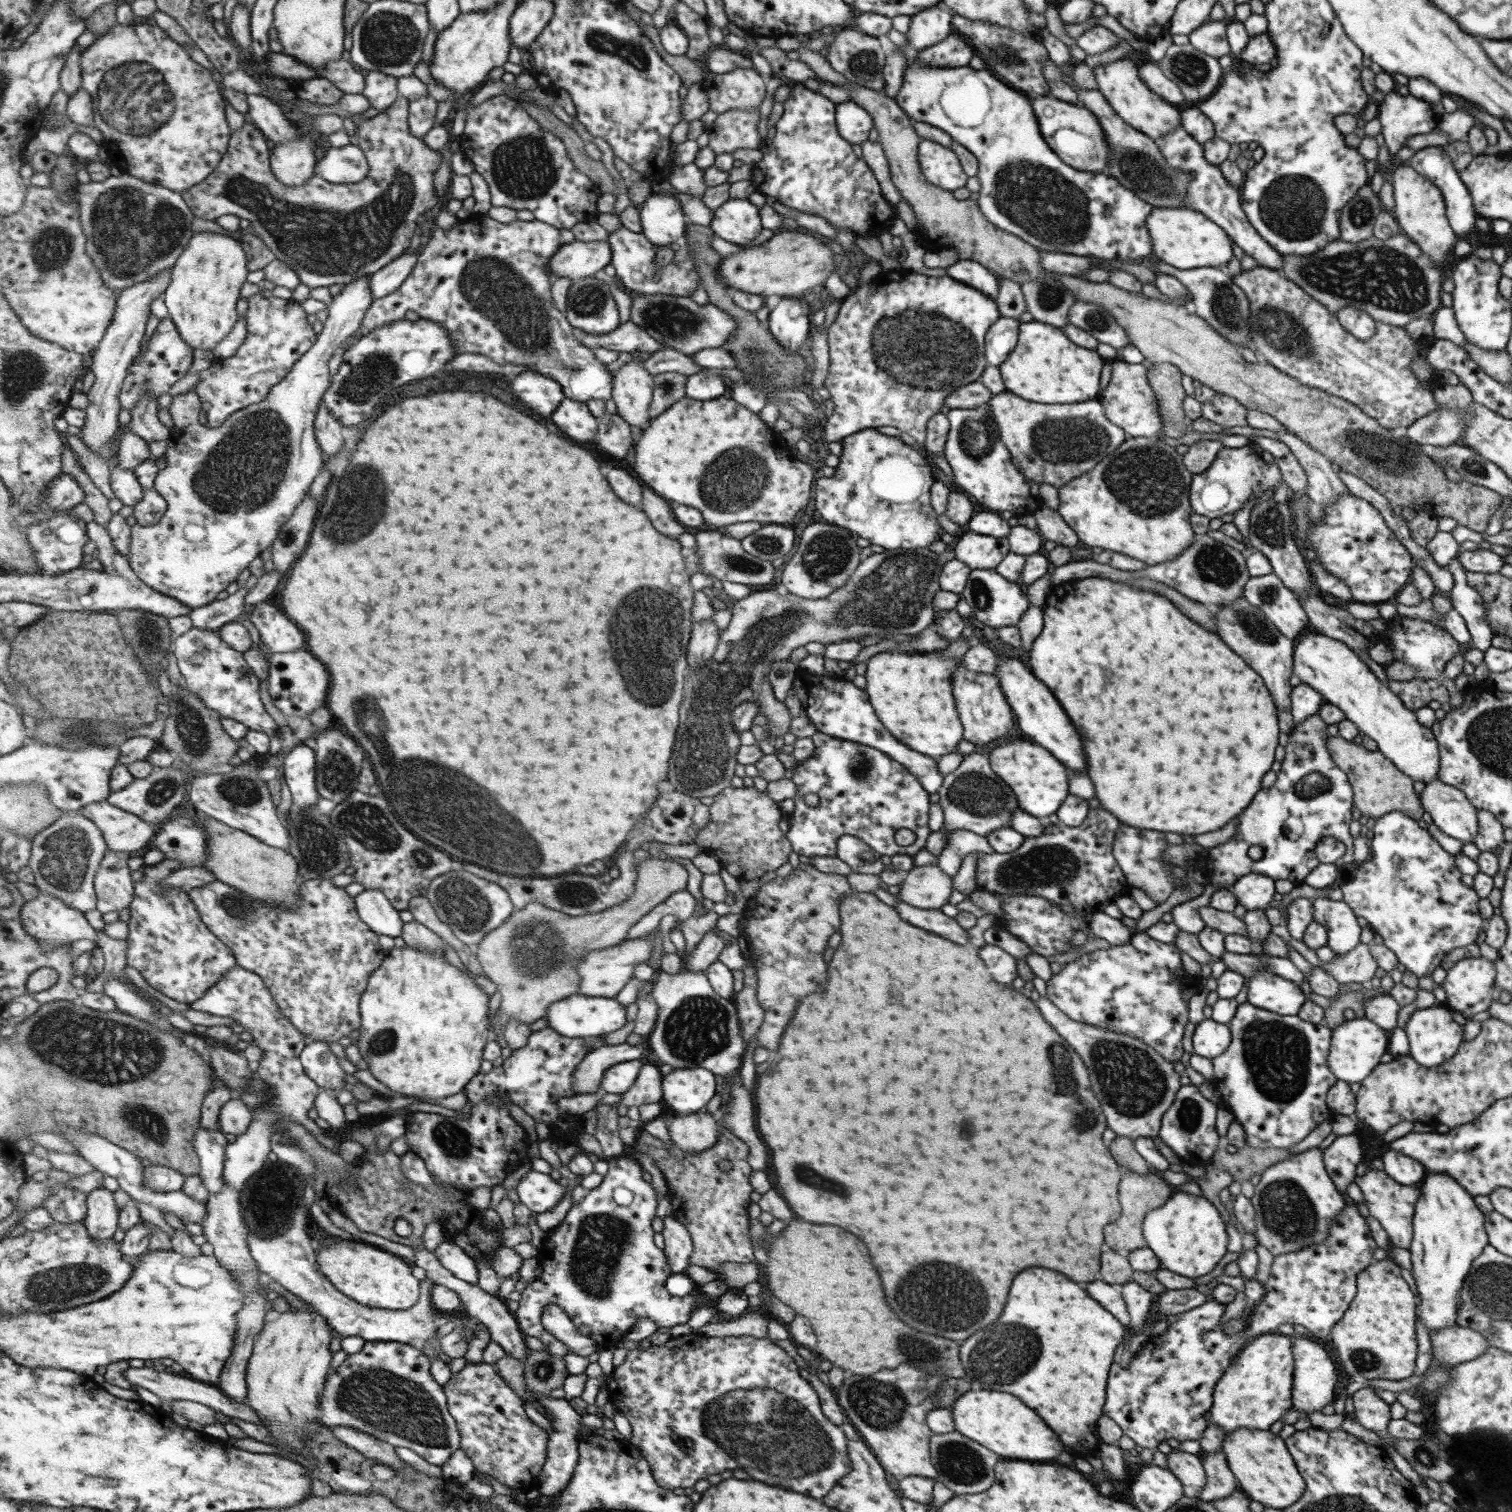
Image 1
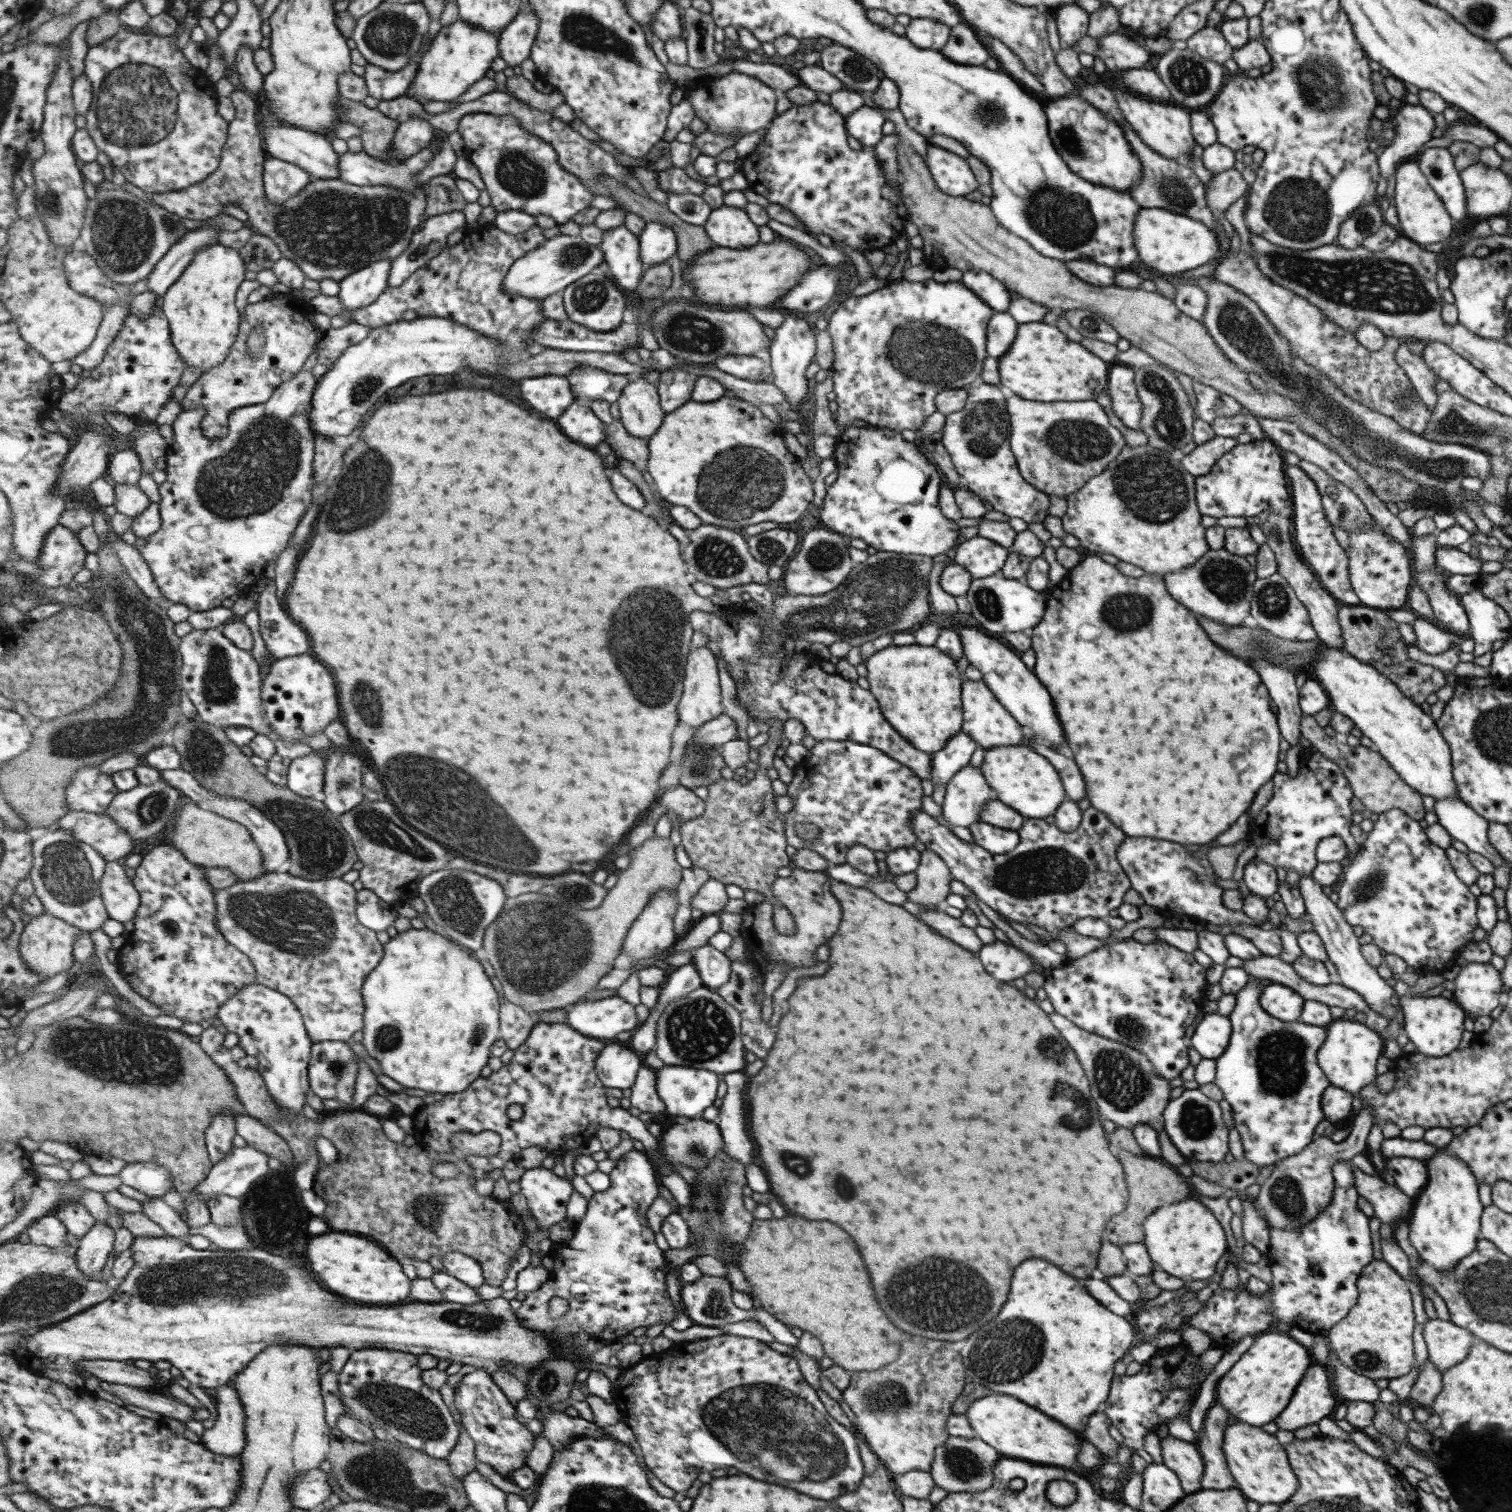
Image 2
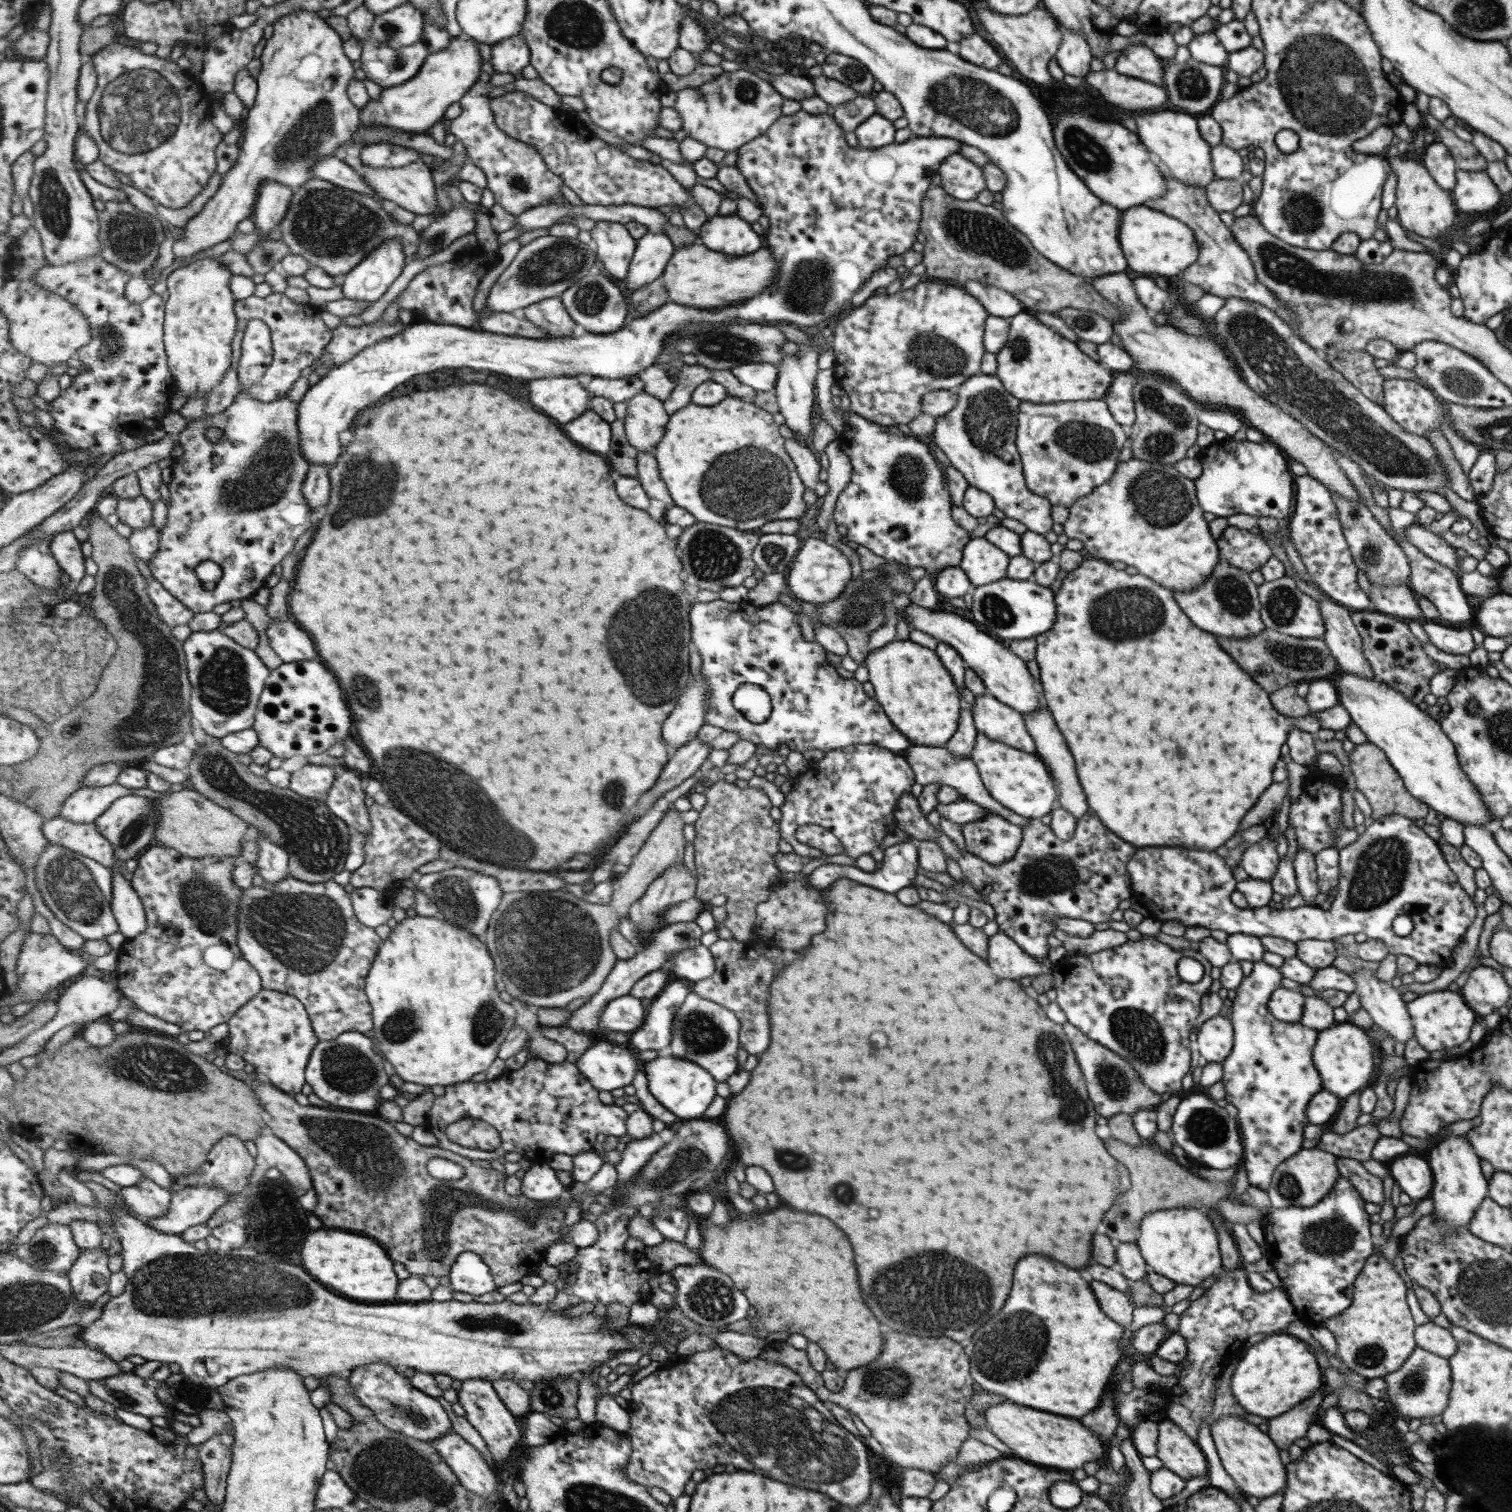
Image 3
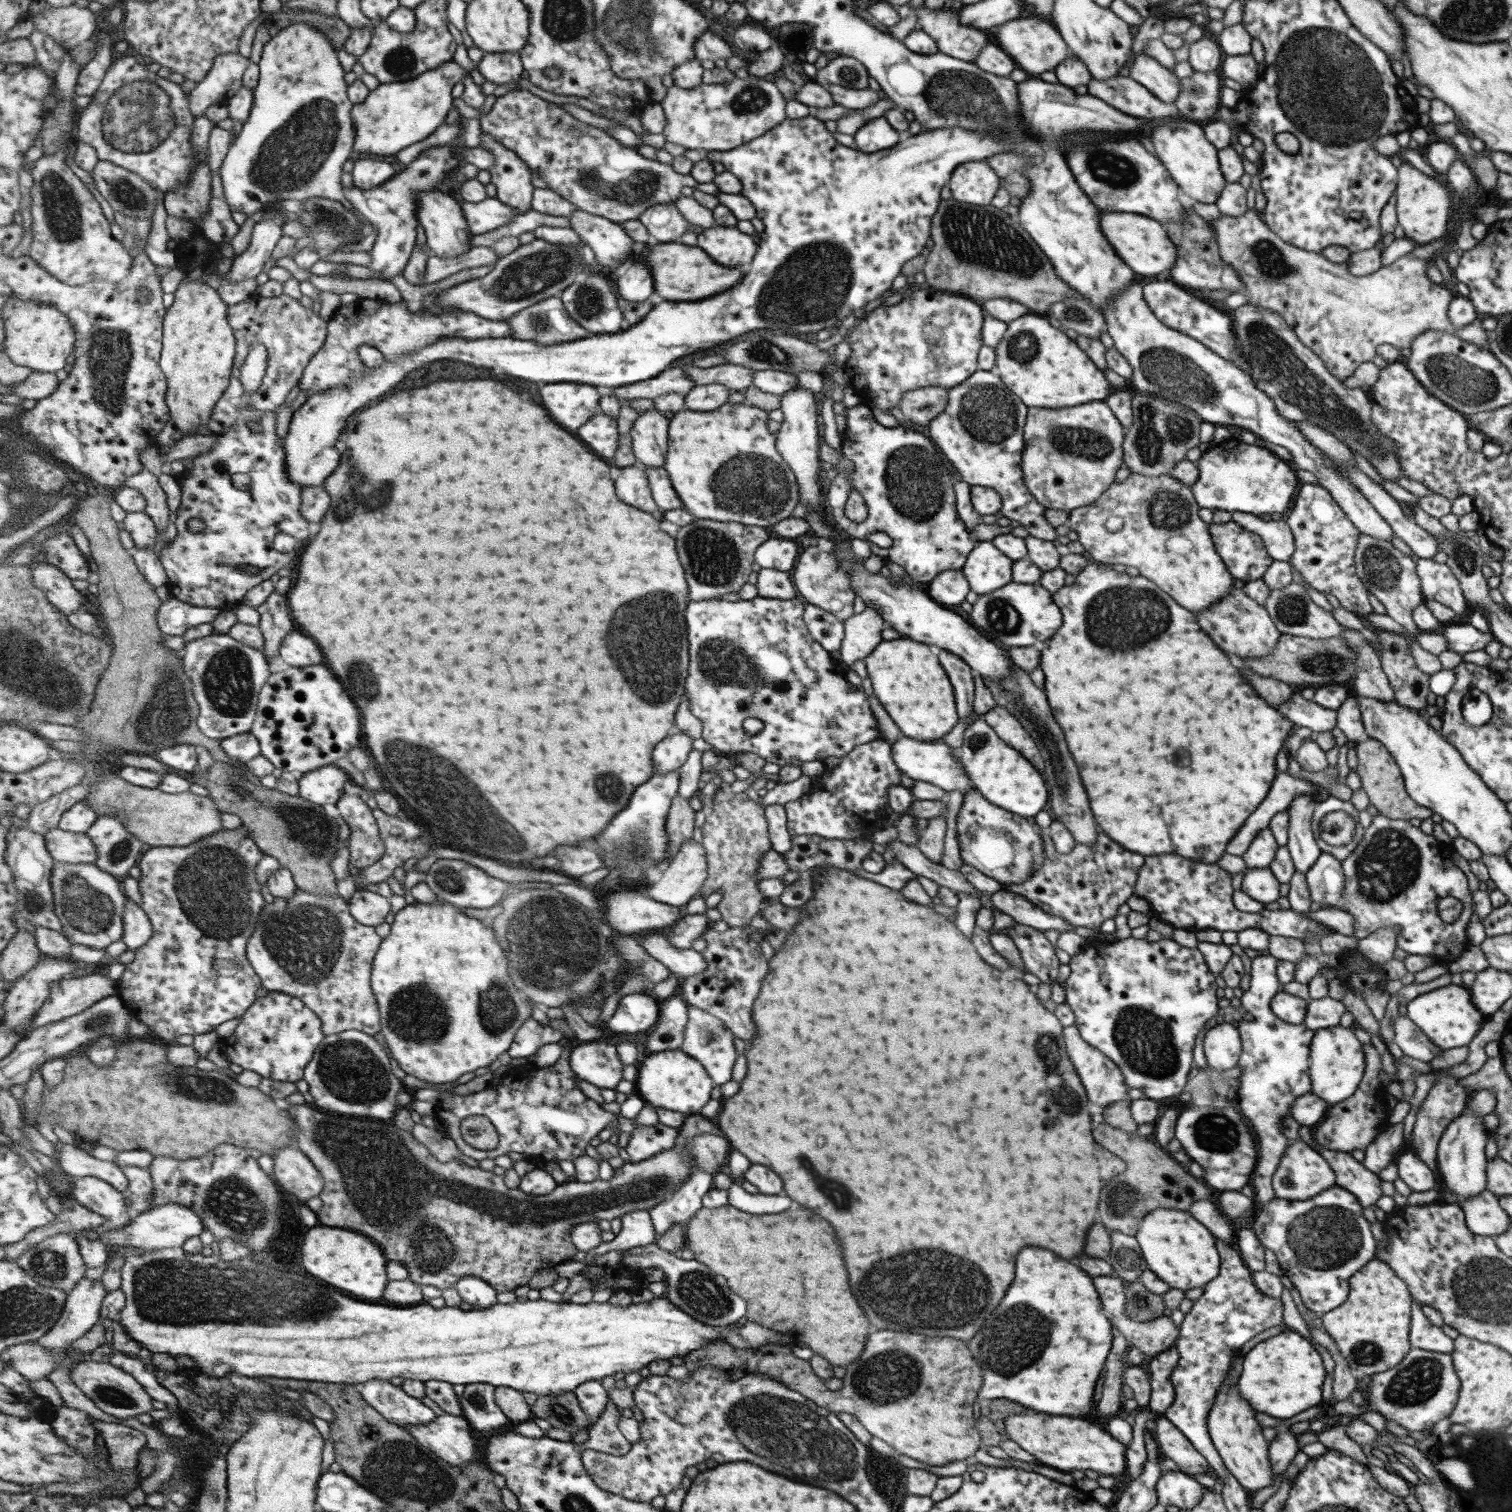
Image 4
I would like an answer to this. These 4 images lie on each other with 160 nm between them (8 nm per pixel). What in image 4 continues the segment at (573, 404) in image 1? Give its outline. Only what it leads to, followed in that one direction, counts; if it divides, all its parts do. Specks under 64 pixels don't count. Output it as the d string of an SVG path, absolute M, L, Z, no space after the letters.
M603 412L591 418L587 426L579 428L579 436L587 446L591 446L597 454L605 458L615 458L618 453L620 439L618 419Z

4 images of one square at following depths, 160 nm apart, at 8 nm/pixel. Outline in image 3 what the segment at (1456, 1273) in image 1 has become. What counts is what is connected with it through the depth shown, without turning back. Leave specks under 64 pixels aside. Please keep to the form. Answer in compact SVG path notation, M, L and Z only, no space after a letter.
M1449 1136L1445 1140L1441 1140L1437 1146L1426 1152L1425 1159L1432 1174L1432 1187L1427 1198L1433 1201L1434 1209L1431 1212L1433 1219L1438 1225L1441 1225L1450 1234L1457 1227L1465 1227L1470 1222L1470 1218L1474 1215L1475 1209L1479 1203L1488 1196L1488 1182L1481 1174L1480 1158L1475 1154L1473 1148L1467 1144L1467 1138L1462 1136Z

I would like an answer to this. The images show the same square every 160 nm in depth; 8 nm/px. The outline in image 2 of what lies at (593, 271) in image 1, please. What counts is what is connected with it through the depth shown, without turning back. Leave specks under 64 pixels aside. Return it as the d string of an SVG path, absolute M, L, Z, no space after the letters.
M557 235L547 239L534 251L519 259L506 276L506 292L520 294L527 298L546 299L556 292L562 292L571 284L590 275L606 256L600 245L587 244L581 236Z

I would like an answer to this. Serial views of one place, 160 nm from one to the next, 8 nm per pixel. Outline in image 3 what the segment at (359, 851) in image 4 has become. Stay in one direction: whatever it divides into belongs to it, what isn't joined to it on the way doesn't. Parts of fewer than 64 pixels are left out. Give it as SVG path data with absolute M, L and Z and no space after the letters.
M345 768L335 779L334 787L325 799L329 808L352 829L368 834L372 829L370 807L365 804L368 794L361 786L361 776L355 770Z

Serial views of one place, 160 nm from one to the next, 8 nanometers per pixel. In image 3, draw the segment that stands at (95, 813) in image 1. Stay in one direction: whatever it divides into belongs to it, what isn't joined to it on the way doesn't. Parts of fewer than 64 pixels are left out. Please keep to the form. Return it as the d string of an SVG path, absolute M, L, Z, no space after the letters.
M57 816L45 821L44 833L49 843L62 844L106 867L110 868L118 862L114 845L102 835L96 823L79 824Z

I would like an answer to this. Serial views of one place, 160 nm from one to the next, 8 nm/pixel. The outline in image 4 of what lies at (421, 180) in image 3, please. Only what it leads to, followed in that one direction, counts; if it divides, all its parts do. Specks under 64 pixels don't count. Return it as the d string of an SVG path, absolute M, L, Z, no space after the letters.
M437 190L420 192L418 219L424 227L427 247L433 252L433 255L441 258L453 258L454 256L463 256L472 249L471 238L474 234L471 232L471 227L463 214L461 205L455 198Z

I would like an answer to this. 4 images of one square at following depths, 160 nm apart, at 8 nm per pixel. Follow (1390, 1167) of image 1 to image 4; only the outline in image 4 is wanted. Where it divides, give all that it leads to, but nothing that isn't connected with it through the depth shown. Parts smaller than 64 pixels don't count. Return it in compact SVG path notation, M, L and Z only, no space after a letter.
M1402 1153L1395 1157L1397 1178L1412 1192L1423 1192L1435 1188L1435 1174L1414 1153Z

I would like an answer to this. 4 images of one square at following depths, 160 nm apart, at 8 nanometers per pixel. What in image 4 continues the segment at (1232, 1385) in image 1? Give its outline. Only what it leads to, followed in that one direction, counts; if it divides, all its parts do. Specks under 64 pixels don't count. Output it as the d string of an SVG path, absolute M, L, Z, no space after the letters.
M1284 1329L1253 1346L1242 1357L1242 1370L1236 1386L1249 1406L1273 1418L1291 1418L1321 1402L1323 1362L1319 1352L1296 1331Z

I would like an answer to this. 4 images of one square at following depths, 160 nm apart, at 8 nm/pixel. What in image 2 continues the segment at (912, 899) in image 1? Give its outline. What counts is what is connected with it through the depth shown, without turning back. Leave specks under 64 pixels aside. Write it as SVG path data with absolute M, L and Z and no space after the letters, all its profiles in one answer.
M931 849L920 852L920 859L914 871L917 883L907 891L907 902L921 906L944 905L951 880L947 865Z

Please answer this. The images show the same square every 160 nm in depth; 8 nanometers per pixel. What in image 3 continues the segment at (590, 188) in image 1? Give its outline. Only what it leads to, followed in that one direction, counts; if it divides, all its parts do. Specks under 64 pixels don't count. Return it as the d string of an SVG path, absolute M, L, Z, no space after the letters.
M481 81L475 83L460 100L462 115L448 122L447 132L451 132L465 147L468 160L485 172L496 204L503 206L509 214L517 217L542 204L562 201L561 185L565 185L565 181L551 171L543 154L535 146L515 139L498 127L489 97L490 89Z

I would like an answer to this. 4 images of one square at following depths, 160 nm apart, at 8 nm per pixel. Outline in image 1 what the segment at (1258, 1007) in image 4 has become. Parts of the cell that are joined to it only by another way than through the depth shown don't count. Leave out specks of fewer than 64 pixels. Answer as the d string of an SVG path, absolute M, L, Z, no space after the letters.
M1247 1001L1236 1006L1227 1025L1230 1043L1219 1056L1211 1059L1213 1076L1210 1081L1215 1086L1221 1103L1243 1128L1246 1147L1289 1149L1309 1135L1317 1125L1331 1118L1330 1110L1324 1102L1327 1089L1336 1081L1326 1065L1330 1028L1320 1022L1305 1022L1297 1015L1277 1015Z

